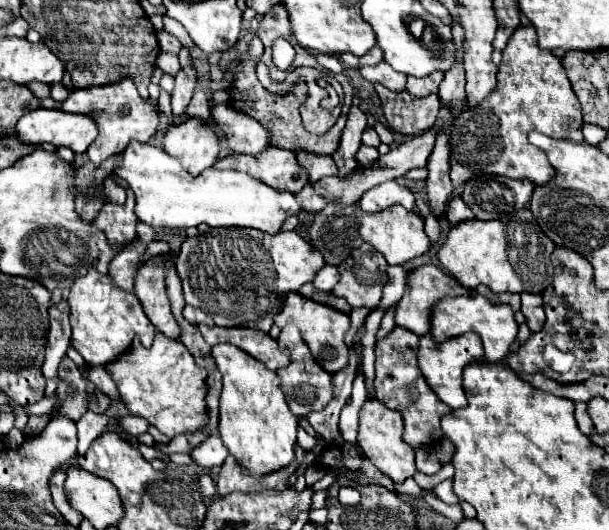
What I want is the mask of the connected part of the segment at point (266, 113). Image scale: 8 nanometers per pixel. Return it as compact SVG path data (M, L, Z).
M240 60L240 64L242 64L242 68L232 72L232 86L230 86L230 96L232 98L230 98L230 104L234 108L238 108L240 112L246 112L250 118L266 124L266 128L270 128L270 136L274 136L274 146L288 148L288 150L306 148L306 152L314 152L314 154L322 154L322 156L332 156L332 152L338 150L338 138L340 138L340 134L342 134L345 127L350 107L342 109L336 124L326 134L322 134L322 136L310 134L310 132L304 130L302 120L300 120L300 112L298 112L298 108L300 108L300 104L304 100L304 86L298 86L296 94L290 94L290 96L268 94L258 84L256 62L254 60Z

